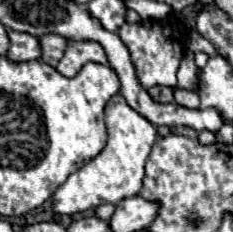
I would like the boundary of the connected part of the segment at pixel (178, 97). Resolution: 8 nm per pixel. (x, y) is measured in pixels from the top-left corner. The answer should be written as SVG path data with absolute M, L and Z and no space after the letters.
M175 89L175 103L187 109L197 109L199 107L199 95L195 91L185 91L185 89Z

